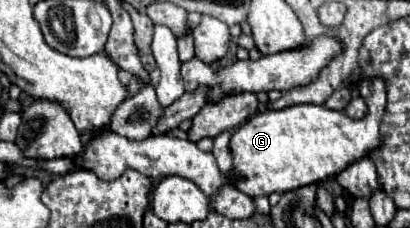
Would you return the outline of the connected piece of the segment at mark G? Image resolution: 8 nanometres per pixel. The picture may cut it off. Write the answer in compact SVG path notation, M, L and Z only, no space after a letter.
M366 78L366 80L360 80L356 90L368 104L368 114L362 120L352 120L344 112L328 110L326 106L300 104L300 106L284 108L284 110L266 110L252 116L248 122L244 122L230 140L230 150L232 150L234 166L238 172L234 186L248 196L268 196L272 192L282 194L288 190L296 190L300 186L308 186L312 182L334 178L356 160L362 160L372 150L380 148L382 146L380 122L382 122L384 106L386 106L386 86L380 78Z

